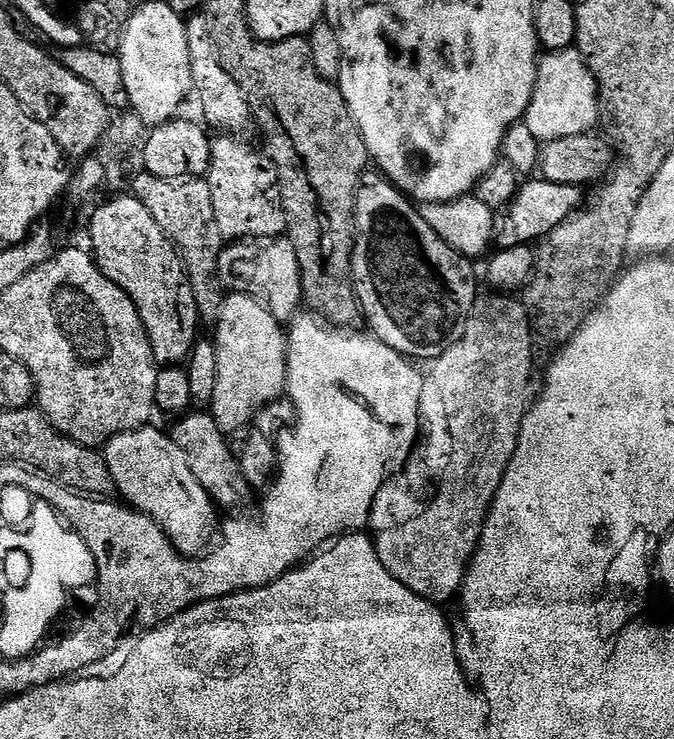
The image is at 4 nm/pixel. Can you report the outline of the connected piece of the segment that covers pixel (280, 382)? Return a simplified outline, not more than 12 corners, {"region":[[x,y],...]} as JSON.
{"region":[[225,295],[214,328],[221,432],[285,395],[288,341],[268,307]]}

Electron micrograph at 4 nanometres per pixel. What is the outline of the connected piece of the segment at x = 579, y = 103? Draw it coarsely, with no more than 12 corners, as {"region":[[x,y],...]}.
{"region":[[575,50],[536,65],[523,124],[541,145],[587,136],[600,89]]}

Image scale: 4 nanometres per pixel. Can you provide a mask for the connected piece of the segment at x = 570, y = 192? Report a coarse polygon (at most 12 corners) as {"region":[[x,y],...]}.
{"region":[[543,178],[517,187],[494,237],[535,245],[576,215],[585,193]]}

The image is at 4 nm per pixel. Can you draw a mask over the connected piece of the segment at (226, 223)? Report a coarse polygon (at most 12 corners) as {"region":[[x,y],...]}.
{"region":[[220,134],[206,177],[228,242],[287,230],[263,151]]}

